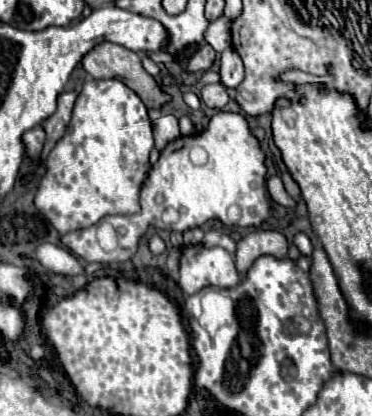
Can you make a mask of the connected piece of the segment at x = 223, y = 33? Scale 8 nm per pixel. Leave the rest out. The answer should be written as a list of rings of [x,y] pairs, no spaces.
[[[218,17],[216,21],[212,21],[204,33],[204,41],[198,45],[212,45],[214,51],[224,51],[230,47],[230,19],[228,17]]]

